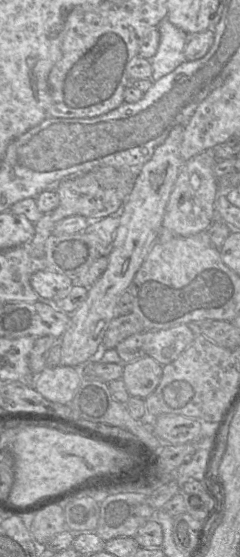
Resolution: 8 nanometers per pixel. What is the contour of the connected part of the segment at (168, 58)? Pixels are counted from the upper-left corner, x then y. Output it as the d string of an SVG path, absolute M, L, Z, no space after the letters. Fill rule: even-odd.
M164 19L158 25L160 42L156 54L149 59L152 66L152 84L185 62L184 47L188 34Z

